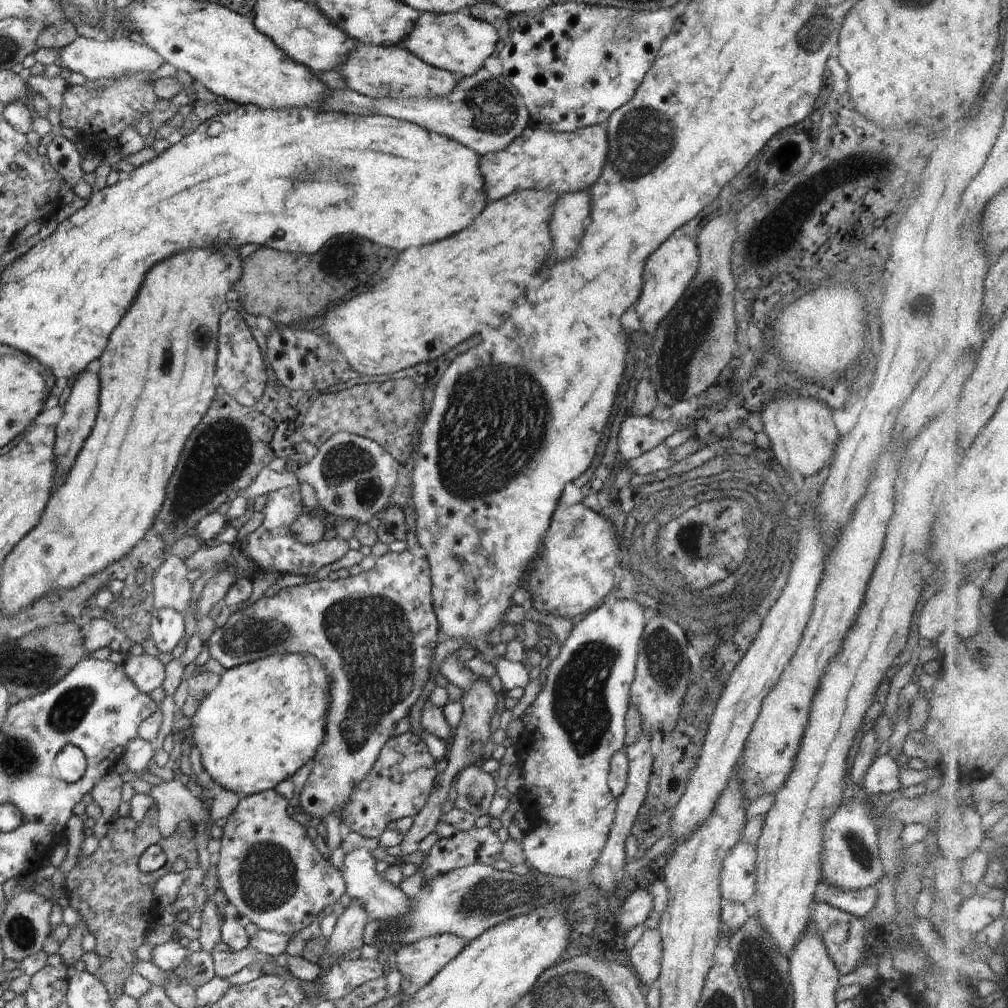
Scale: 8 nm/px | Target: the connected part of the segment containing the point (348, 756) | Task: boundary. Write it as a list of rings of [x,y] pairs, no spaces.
[[[406,549],[401,553],[389,551],[381,557],[375,558],[375,567],[369,571],[362,571],[360,574],[345,579],[337,579],[331,581],[324,579],[321,581],[313,581],[304,583],[296,587],[285,587],[278,594],[271,597],[261,597],[256,602],[246,606],[240,611],[232,612],[231,617],[225,625],[213,630],[211,637],[207,641],[203,641],[203,646],[207,645],[210,658],[214,658],[216,662],[220,662],[225,669],[231,669],[247,662],[252,662],[262,657],[270,655],[283,655],[284,653],[297,653],[304,651],[305,653],[316,656],[320,660],[320,664],[324,666],[327,677],[331,680],[329,684],[329,705],[327,710],[327,721],[325,726],[325,735],[322,744],[317,748],[314,755],[314,768],[306,781],[301,794],[299,796],[300,810],[305,812],[309,818],[324,818],[332,811],[340,811],[351,801],[352,791],[355,786],[366,776],[366,773],[374,766],[382,747],[386,741],[393,736],[393,730],[401,718],[409,714],[410,708],[418,702],[420,693],[424,688],[430,674],[430,667],[433,662],[435,648],[440,638],[437,637],[439,632],[439,624],[435,610],[433,607],[433,596],[431,591],[432,581],[429,562],[426,558],[416,557],[412,552]]]

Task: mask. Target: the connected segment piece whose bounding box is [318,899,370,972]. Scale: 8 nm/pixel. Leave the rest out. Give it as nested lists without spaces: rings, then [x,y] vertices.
[[[352,899],[351,904],[338,917],[333,933],[328,939],[328,953],[326,952],[318,962],[322,972],[334,964],[332,961],[336,956],[362,947],[365,943],[363,930],[369,921],[365,906],[360,901]]]

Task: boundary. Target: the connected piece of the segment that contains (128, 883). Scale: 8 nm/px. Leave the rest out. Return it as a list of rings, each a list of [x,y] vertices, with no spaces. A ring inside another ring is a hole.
[[[156,804],[150,807],[148,814],[142,822],[136,822],[132,817],[120,817],[111,826],[107,834],[99,841],[96,852],[78,861],[72,868],[70,873],[65,877],[66,896],[69,899],[69,907],[72,907],[78,917],[81,917],[87,924],[87,930],[95,936],[95,948],[93,952],[98,954],[100,966],[93,973],[98,980],[107,988],[108,994],[112,1002],[117,996],[120,996],[124,990],[124,980],[132,974],[133,963],[138,959],[136,957],[136,949],[144,943],[146,932],[155,926],[159,911],[154,908],[157,902],[154,902],[153,888],[156,882],[165,874],[172,871],[172,864],[176,858],[184,858],[189,869],[198,867],[198,851],[196,851],[195,824],[188,822],[180,822],[170,837],[163,837],[157,825],[158,809]],[[159,844],[167,856],[167,861],[160,870],[143,873],[137,865],[138,858],[144,850],[150,845]]]

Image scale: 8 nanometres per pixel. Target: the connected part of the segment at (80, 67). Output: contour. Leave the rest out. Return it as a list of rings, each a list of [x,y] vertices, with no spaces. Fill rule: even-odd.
[[[77,35],[70,44],[62,48],[49,49],[40,47],[36,49],[33,54],[34,58],[36,58],[42,66],[47,67],[48,64],[56,64],[56,59],[58,59],[64,68],[68,68],[68,70],[72,72],[80,72],[87,80],[118,78],[120,75],[128,73],[150,74],[151,72],[156,72],[156,70],[166,63],[160,54],[135,37],[109,39],[101,43],[100,41]]]

